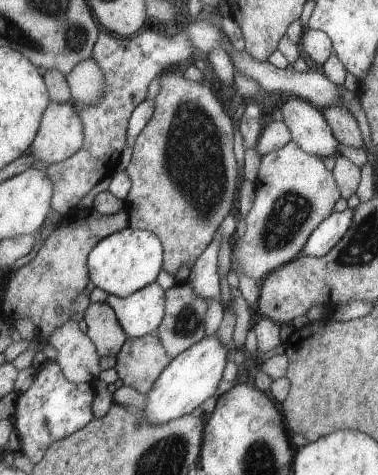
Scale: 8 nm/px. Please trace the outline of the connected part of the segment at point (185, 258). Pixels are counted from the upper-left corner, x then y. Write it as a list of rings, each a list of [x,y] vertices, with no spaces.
[[[167,71],[166,74],[160,75],[159,79],[160,90],[154,99],[155,110],[133,145],[131,162],[126,169],[127,175],[132,181],[132,189],[125,201],[125,208],[129,211],[129,225],[132,228],[147,229],[157,234],[159,239],[162,240],[162,246],[165,248],[165,265],[162,269],[175,276],[182,265],[189,264],[192,267],[197,257],[213,241],[223,219],[232,212],[233,197],[235,197],[235,189],[237,189],[237,161],[235,161],[235,153],[233,153],[233,135],[235,135],[233,131],[235,131],[235,127],[233,127],[231,119],[225,115],[222,101],[215,97],[215,93],[207,85],[203,85],[203,82],[187,81],[183,75],[177,75],[175,71]]]

